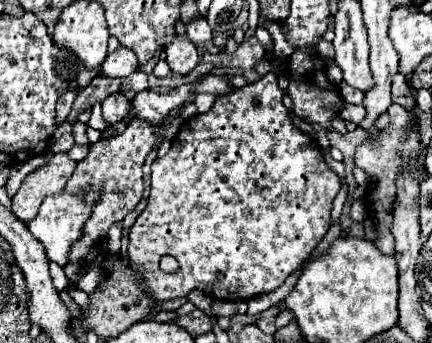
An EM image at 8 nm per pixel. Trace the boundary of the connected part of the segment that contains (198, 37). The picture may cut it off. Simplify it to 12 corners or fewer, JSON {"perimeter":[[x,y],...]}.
{"perimeter":[[205,18],[187,26],[187,36],[209,54],[221,50],[213,44],[213,34]]}

